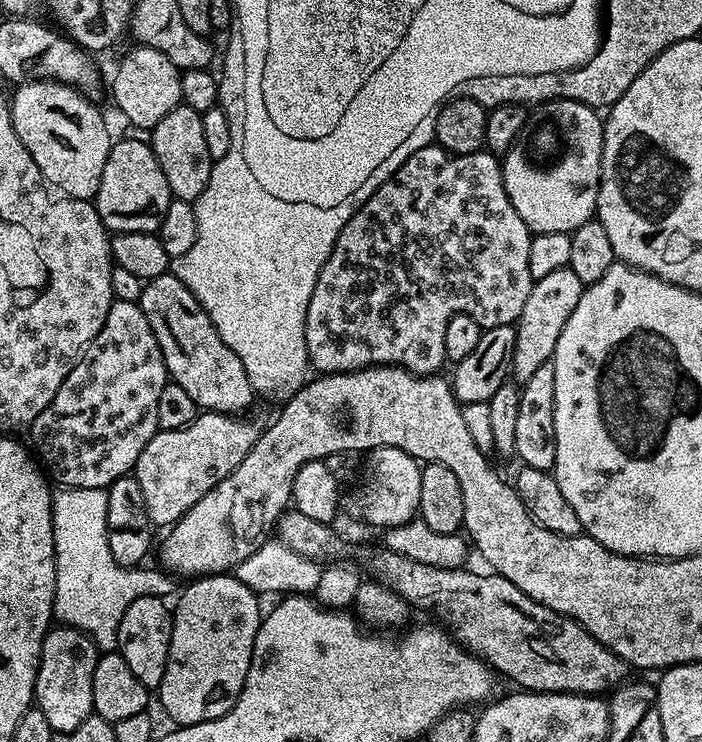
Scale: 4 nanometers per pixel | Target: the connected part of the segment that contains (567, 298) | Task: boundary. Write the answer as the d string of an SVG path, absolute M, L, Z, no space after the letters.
M569 267L553 270L551 274L546 274L546 278L532 281L530 294L526 294L526 306L515 322L516 337L510 369L513 381L529 380L535 371L551 361L558 346L558 337L562 335L566 322L570 322L570 314L574 314L574 306L578 306L578 298L582 298L585 287L578 274L574 274L574 270Z

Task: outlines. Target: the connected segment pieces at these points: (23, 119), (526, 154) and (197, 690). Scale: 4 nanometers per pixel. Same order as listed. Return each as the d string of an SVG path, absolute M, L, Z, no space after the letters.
M31 80L29 84L19 85L15 91L16 93L11 93L10 96L12 125L18 134L18 138L22 138L22 146L26 146L26 150L30 150L30 158L34 158L34 162L38 162L38 170L44 175L45 181L53 189L63 193L63 195L71 196L73 200L92 200L95 197L98 186L102 182L102 170L106 170L106 158L110 154L114 143L114 136L108 133L108 124L104 121L103 114L96 109L97 105L89 100L88 97L83 96L76 88L71 88L69 84L59 84L57 80Z
M545 100L528 113L519 138L502 156L506 194L529 232L571 233L596 214L604 120L597 109L577 100Z
M217 574L202 576L191 581L192 584L174 604L172 614L172 637L170 638L170 654L166 662L166 674L162 678L158 695L164 712L176 726L210 722L214 718L222 718L238 702L244 689L246 674L250 670L254 638L260 628L262 608L261 597L252 592L235 574Z

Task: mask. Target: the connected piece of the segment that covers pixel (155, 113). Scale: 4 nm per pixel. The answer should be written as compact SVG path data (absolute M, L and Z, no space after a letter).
M132 46L132 49L121 58L120 65L117 66L116 73L112 76L112 100L116 103L117 110L134 127L145 128L145 130L154 129L158 126L158 122L162 122L162 118L166 118L166 114L170 114L170 110L174 110L182 103L180 98L182 94L180 74L181 69L176 68L174 62L170 62L170 58L166 58L166 54L162 54L162 50Z

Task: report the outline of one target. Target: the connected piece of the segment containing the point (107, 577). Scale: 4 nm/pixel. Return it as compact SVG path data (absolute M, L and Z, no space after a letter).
M57 487L52 494L52 525L54 526L54 554L56 555L56 589L54 590L55 619L61 625L76 628L94 641L101 653L117 651L118 626L126 606L143 596L155 596L158 576L147 572L147 567L123 568L110 555L110 542L106 542L106 502L108 494L102 488Z

